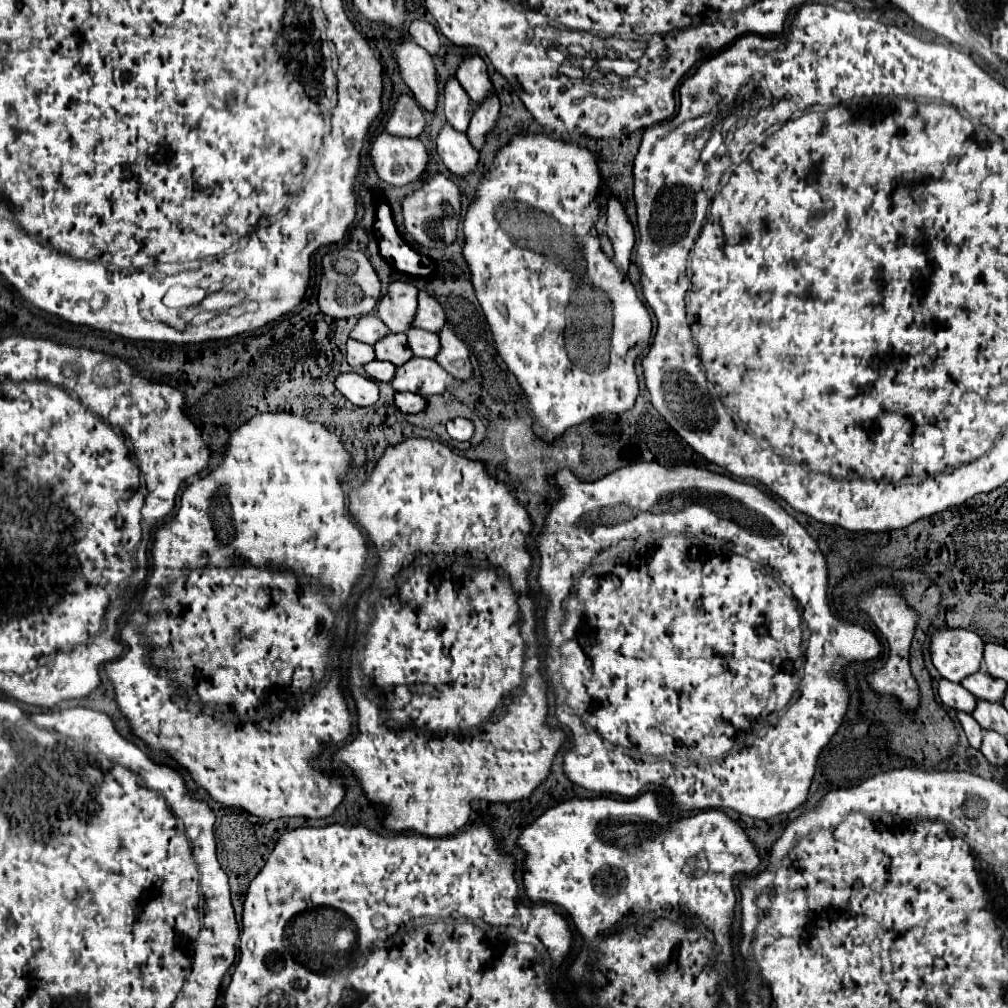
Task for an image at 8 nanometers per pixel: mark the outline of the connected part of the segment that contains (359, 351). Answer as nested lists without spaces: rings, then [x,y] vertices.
[[[351,338],[347,340],[347,362],[353,368],[361,368],[361,366],[365,366],[371,360],[375,360],[373,346],[357,342],[357,340],[351,340]]]

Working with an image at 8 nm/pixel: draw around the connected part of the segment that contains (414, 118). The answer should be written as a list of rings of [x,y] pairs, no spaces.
[[[399,94],[385,128],[389,134],[395,136],[417,138],[425,128],[425,116],[421,106],[409,94]]]

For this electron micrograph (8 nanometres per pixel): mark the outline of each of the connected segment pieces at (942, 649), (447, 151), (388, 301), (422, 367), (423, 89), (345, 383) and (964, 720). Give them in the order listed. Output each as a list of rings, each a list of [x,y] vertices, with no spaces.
[[[939,628],[931,634],[931,642],[929,642],[929,654],[931,654],[931,662],[933,666],[939,670],[939,674],[951,682],[961,682],[967,674],[975,674],[981,666],[983,660],[983,640],[971,632],[971,630],[963,630],[963,628]]]
[[[445,124],[437,136],[437,154],[457,176],[471,172],[479,160],[479,152],[471,146],[469,138],[463,132],[457,132],[451,124]]]
[[[401,278],[389,282],[387,292],[377,302],[377,310],[379,318],[391,332],[407,332],[411,328],[417,292],[419,290],[411,282],[405,282]]]
[[[411,358],[403,366],[395,370],[395,378],[391,380],[395,392],[413,392],[419,396],[431,396],[431,394],[443,394],[445,392],[445,378],[447,372],[435,362],[435,360],[425,360],[425,358]]]
[[[389,42],[393,60],[397,62],[399,74],[407,88],[413,92],[413,98],[429,112],[437,104],[437,80],[431,54],[427,54],[415,42]]]
[[[355,372],[339,374],[333,384],[355,406],[373,406],[379,398],[377,384],[371,378]]]
[[[957,712],[957,720],[959,724],[963,726],[965,734],[967,734],[967,740],[973,748],[979,748],[981,746],[981,736],[983,736],[983,728],[975,722],[975,718],[967,712]]]

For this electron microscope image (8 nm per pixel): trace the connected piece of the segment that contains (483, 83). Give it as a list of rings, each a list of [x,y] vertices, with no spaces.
[[[465,56],[457,66],[455,76],[475,104],[479,104],[483,98],[487,98],[487,94],[493,92],[493,84],[487,76],[487,66],[481,56]]]

